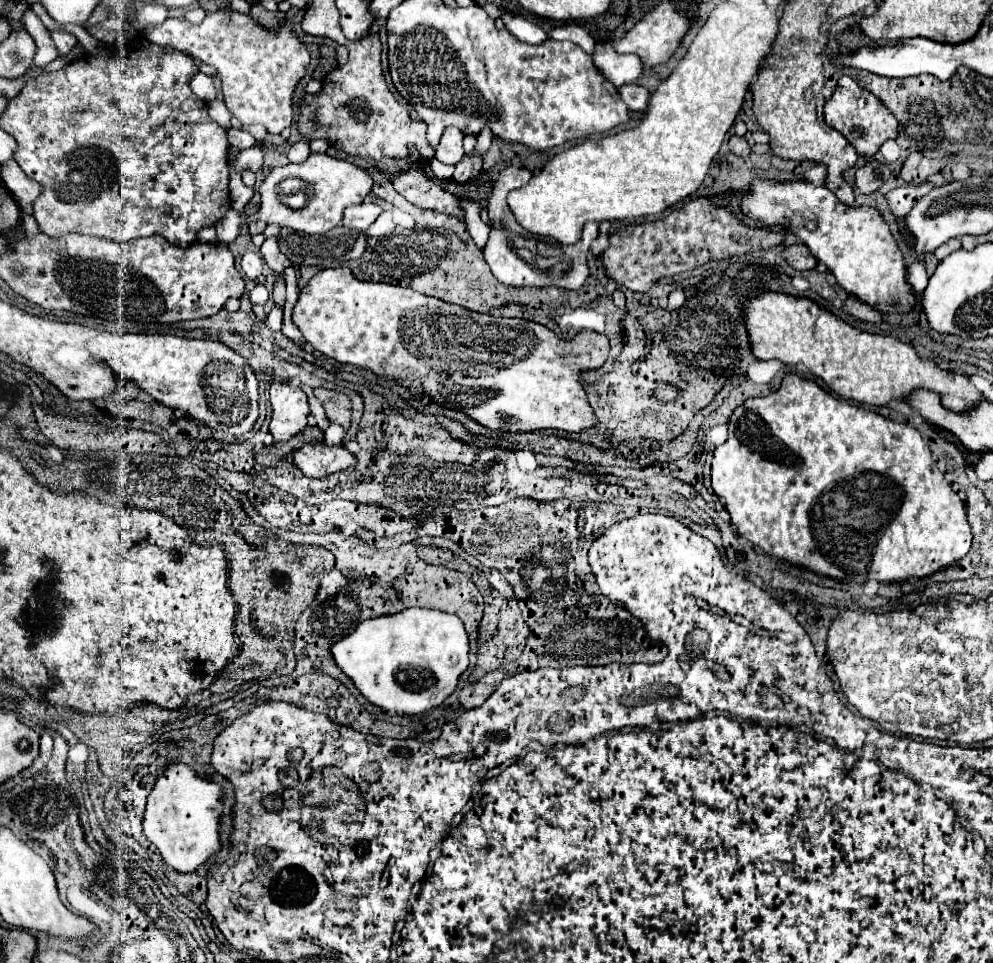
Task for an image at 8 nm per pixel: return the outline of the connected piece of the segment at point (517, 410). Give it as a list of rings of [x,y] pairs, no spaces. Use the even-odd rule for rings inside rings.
[[[345,266],[320,270],[308,280],[298,292],[292,322],[324,356],[330,356],[340,364],[364,368],[380,378],[394,380],[414,394],[426,394],[434,404],[464,412],[468,418],[490,430],[582,432],[598,424],[582,384],[582,372],[600,370],[610,354],[608,338],[598,332],[580,332],[572,340],[560,340],[542,324],[472,312],[398,284],[364,282],[354,278],[350,268]],[[564,376],[566,380],[570,376],[574,386],[564,386]]]

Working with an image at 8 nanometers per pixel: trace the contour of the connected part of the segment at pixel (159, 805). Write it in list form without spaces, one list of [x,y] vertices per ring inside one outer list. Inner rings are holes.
[[[172,764],[154,784],[146,812],[144,834],[160,850],[162,858],[178,872],[196,872],[220,848],[220,814],[222,814],[222,788],[204,780],[186,764]]]

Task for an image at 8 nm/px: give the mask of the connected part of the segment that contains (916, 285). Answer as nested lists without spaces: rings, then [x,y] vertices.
[[[914,262],[908,266],[908,284],[912,286],[912,290],[916,294],[922,294],[926,284],[928,284],[928,274],[926,274],[926,268],[922,262]]]

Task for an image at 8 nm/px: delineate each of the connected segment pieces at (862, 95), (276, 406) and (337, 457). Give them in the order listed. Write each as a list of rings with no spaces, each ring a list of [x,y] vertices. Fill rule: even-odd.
[[[842,76],[838,80],[832,98],[824,106],[824,118],[828,126],[844,134],[844,138],[856,148],[860,156],[874,156],[888,138],[898,136],[898,122],[894,120],[892,112],[880,100],[876,100],[874,94],[862,90],[850,76]]]
[[[274,382],[270,386],[272,420],[270,434],[274,442],[288,440],[306,428],[306,418],[310,414],[306,394],[300,388],[290,388],[284,382]]]
[[[324,442],[306,444],[298,452],[294,452],[294,464],[302,470],[306,478],[326,478],[334,472],[354,468],[356,456],[348,452],[344,446],[330,448]]]

